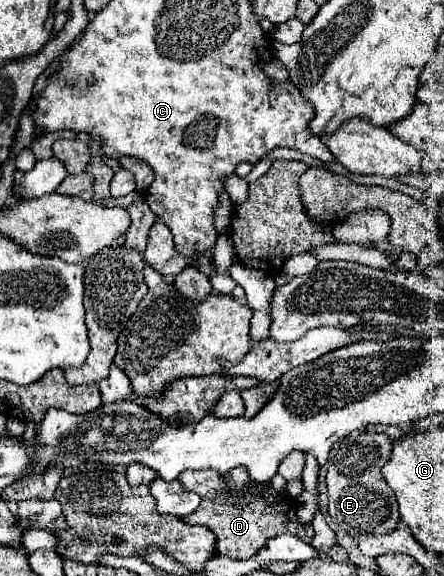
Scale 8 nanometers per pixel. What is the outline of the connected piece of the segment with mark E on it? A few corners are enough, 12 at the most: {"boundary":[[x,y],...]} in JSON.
{"boundary":[[339,439],[329,517],[349,535],[389,533],[399,503],[381,477],[391,439]]}

